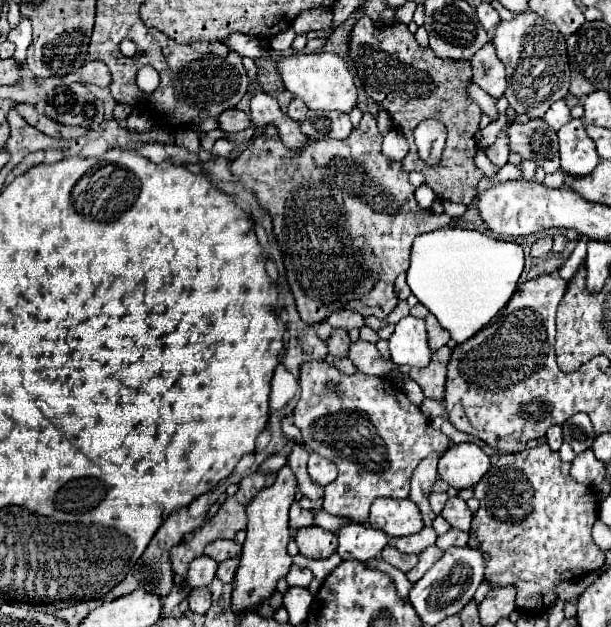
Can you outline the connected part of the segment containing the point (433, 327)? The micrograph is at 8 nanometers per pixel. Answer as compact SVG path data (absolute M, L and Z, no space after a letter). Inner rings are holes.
M429 313L425 317L425 321L427 321L427 335L429 335L429 347L431 347L431 351L437 351L443 345L447 345L447 341L451 339L451 335L437 323L437 319L433 319L433 315Z

